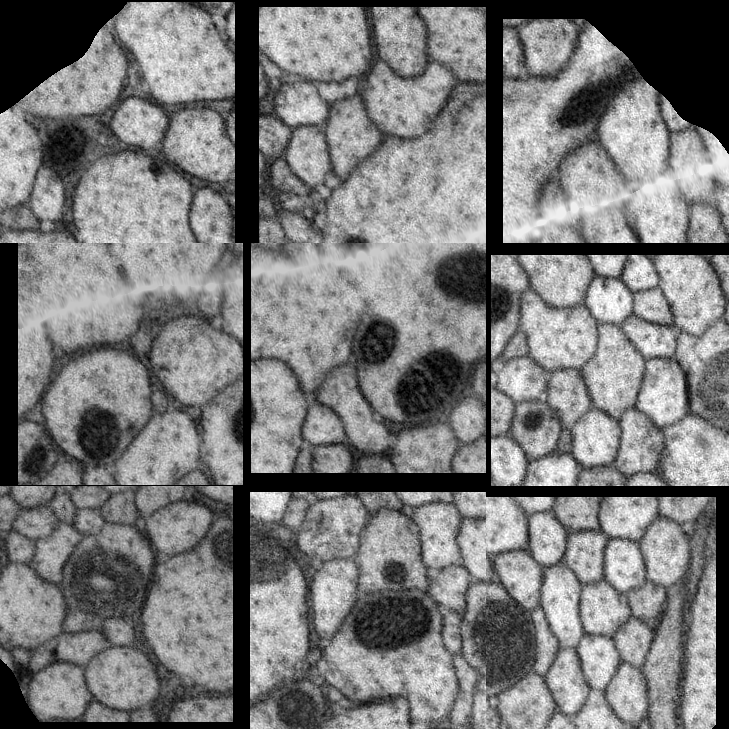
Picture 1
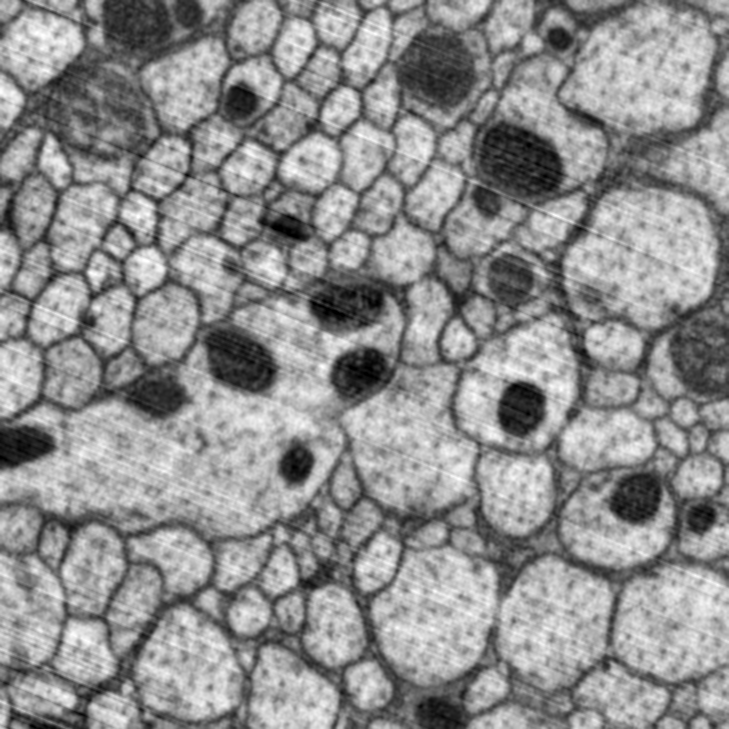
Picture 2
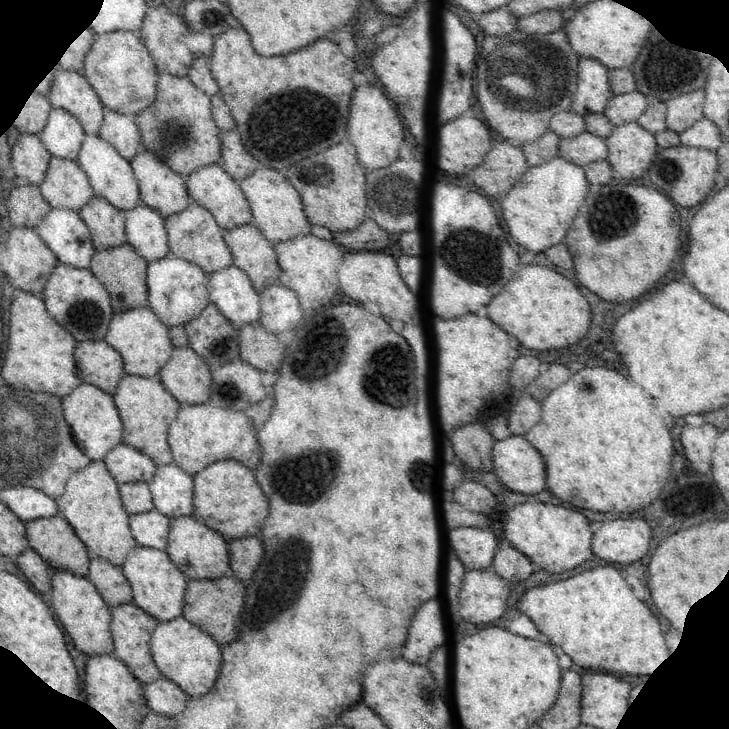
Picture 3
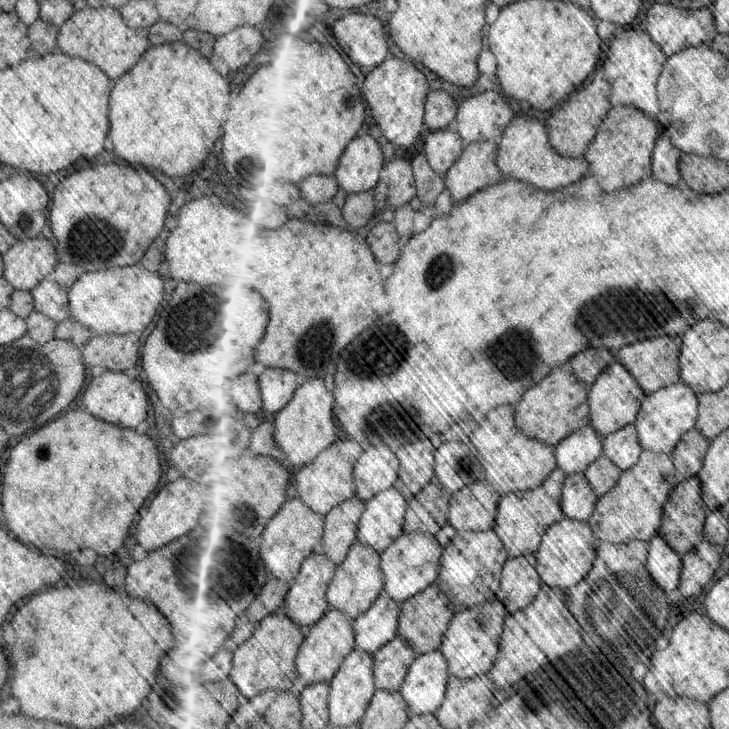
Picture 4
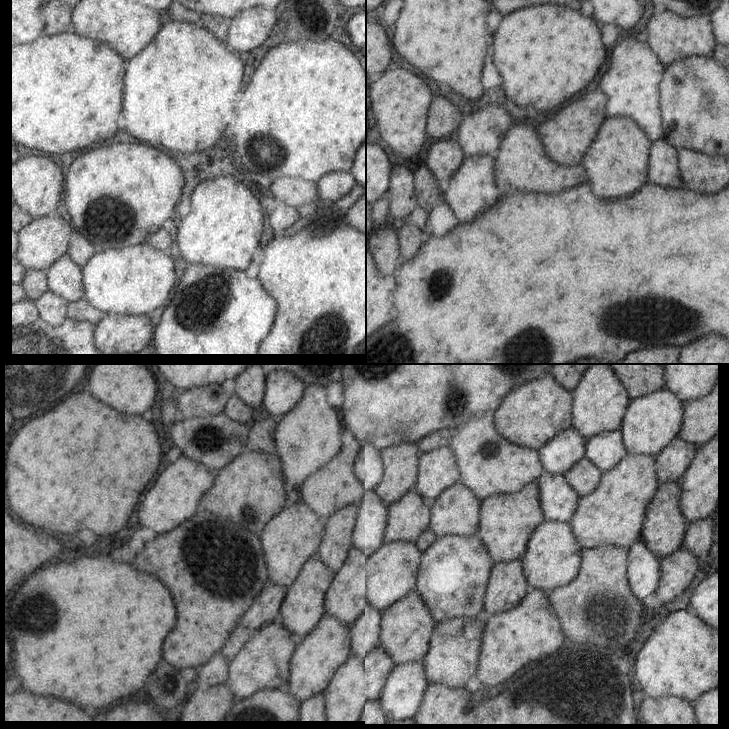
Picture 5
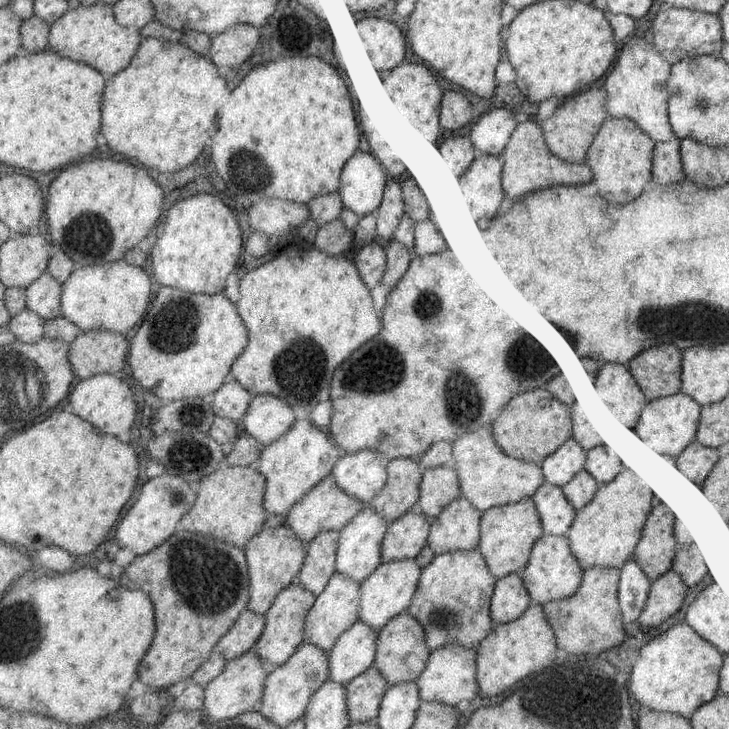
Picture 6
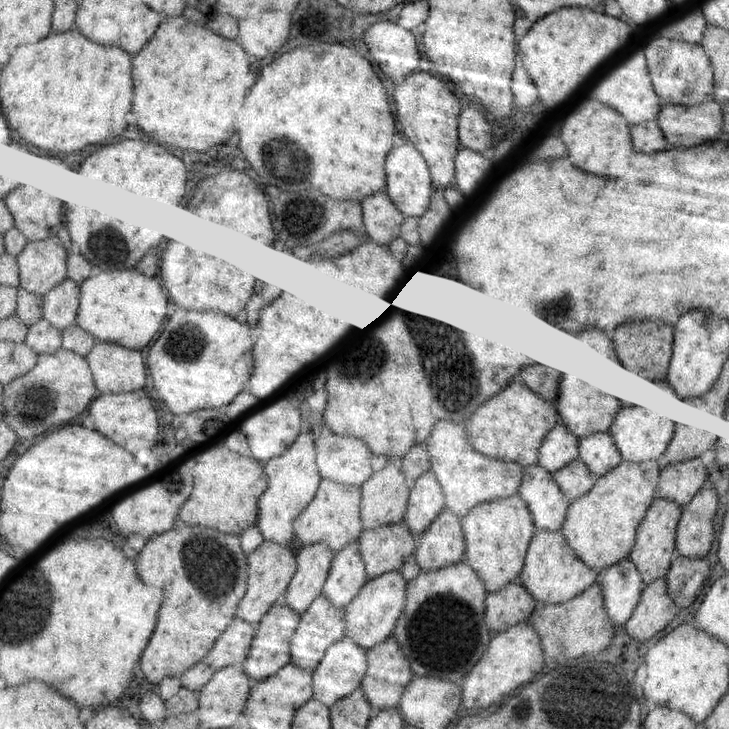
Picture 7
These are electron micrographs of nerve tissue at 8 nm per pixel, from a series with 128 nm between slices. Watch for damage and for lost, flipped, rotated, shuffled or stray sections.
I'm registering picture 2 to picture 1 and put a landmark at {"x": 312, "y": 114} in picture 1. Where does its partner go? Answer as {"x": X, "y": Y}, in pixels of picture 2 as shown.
{"x": 246, "y": 602}

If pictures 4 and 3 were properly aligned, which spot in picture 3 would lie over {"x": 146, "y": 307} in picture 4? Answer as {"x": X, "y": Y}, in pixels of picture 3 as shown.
{"x": 522, "y": 222}

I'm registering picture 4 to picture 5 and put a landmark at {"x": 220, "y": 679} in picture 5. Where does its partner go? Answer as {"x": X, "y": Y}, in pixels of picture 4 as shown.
{"x": 215, "y": 681}

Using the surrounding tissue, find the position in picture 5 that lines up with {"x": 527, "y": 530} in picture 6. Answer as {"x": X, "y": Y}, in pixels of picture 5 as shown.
{"x": 524, "y": 518}

